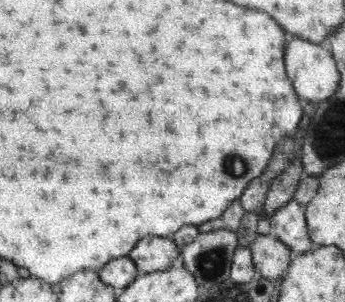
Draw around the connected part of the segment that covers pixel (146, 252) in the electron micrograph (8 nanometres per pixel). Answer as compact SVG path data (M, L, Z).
M147 236L137 241L127 256L135 262L139 273L153 273L179 264L179 246L173 238Z

